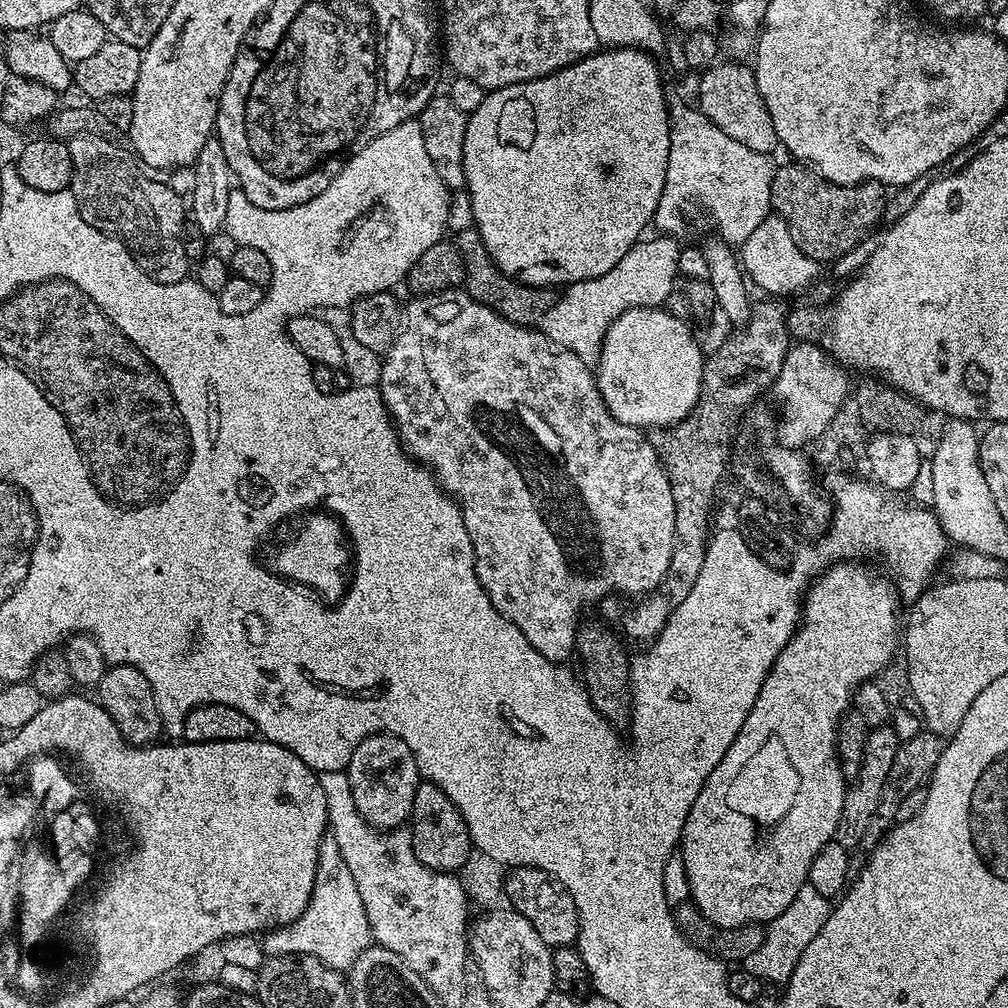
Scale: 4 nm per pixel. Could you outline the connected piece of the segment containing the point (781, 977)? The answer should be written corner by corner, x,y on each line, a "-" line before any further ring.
808,883
802,885
794,902
790,902
783,914
767,925
762,946
758,946
758,950
743,961
742,967
769,985
787,985
790,974
794,974
794,966
798,966
798,958
802,958
802,950
806,950
806,946
810,946
811,940
818,935
818,930
822,930
829,911
829,897
818,894
818,890

